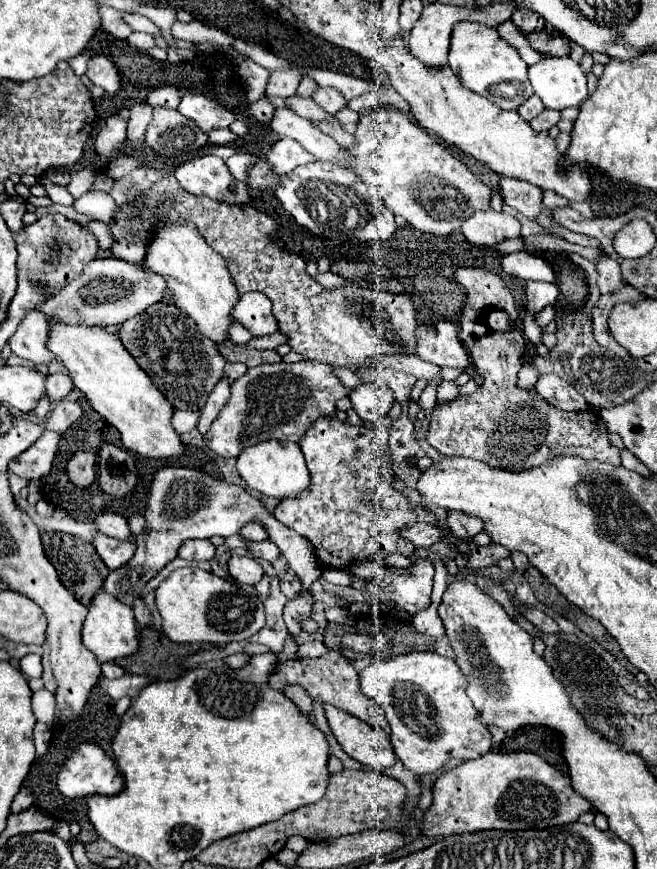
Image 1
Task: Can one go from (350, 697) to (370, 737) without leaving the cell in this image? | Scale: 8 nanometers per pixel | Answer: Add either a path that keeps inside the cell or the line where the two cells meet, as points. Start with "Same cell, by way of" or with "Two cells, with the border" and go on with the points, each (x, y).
Two cells, with the border (324, 705), (339, 708), (340, 711), (345, 711), (348, 715), (354, 716), (356, 719), (371, 724), (372, 727), (379, 728), (379, 730), (389, 734)

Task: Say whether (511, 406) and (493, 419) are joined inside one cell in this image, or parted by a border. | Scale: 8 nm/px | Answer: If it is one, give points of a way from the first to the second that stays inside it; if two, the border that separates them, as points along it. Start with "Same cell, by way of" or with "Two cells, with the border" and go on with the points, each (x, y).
Same cell, by way of (498, 405)

